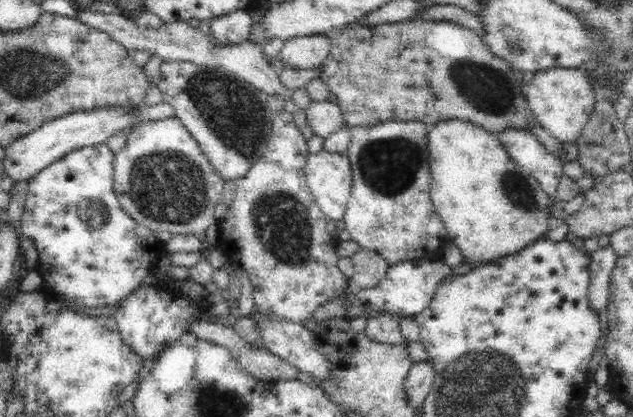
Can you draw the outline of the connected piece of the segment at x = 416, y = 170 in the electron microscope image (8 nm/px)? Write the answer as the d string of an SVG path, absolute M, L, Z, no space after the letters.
M421 121L349 127L349 145L345 152L349 156L352 173L352 192L343 220L351 238L361 245L361 249L379 254L389 266L403 261L425 259L431 253L437 253L440 247L446 249L452 244L430 196L431 172L426 138L429 129L430 125Z

